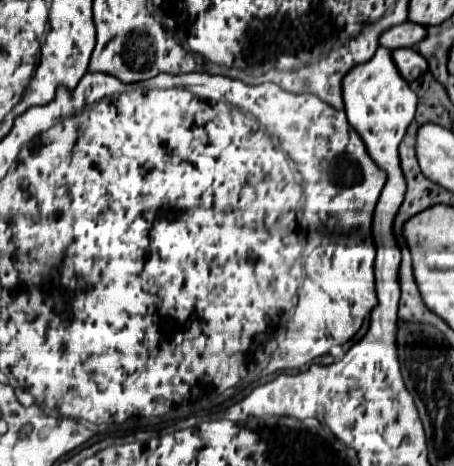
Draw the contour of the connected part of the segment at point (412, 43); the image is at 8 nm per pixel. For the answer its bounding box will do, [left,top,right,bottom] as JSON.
[379,22,427,50]

